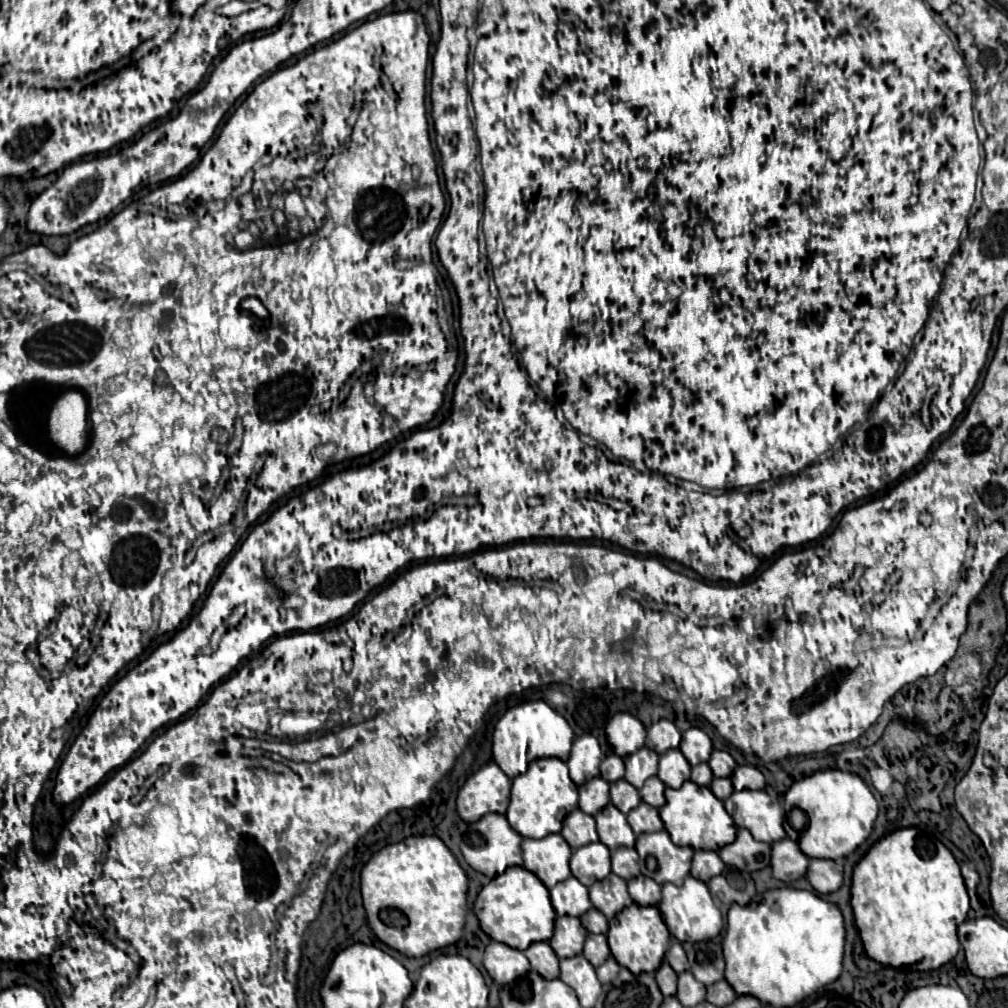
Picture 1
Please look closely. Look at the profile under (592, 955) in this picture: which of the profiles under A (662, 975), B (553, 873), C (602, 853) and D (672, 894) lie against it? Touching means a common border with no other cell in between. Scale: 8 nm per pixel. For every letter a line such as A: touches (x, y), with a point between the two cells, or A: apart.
A: apart
B: apart
C: apart
D: apart

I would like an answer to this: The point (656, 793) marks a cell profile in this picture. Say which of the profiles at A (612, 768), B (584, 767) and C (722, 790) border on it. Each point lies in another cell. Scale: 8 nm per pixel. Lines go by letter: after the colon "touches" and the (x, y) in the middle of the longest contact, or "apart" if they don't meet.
A: apart
B: apart
C: apart

